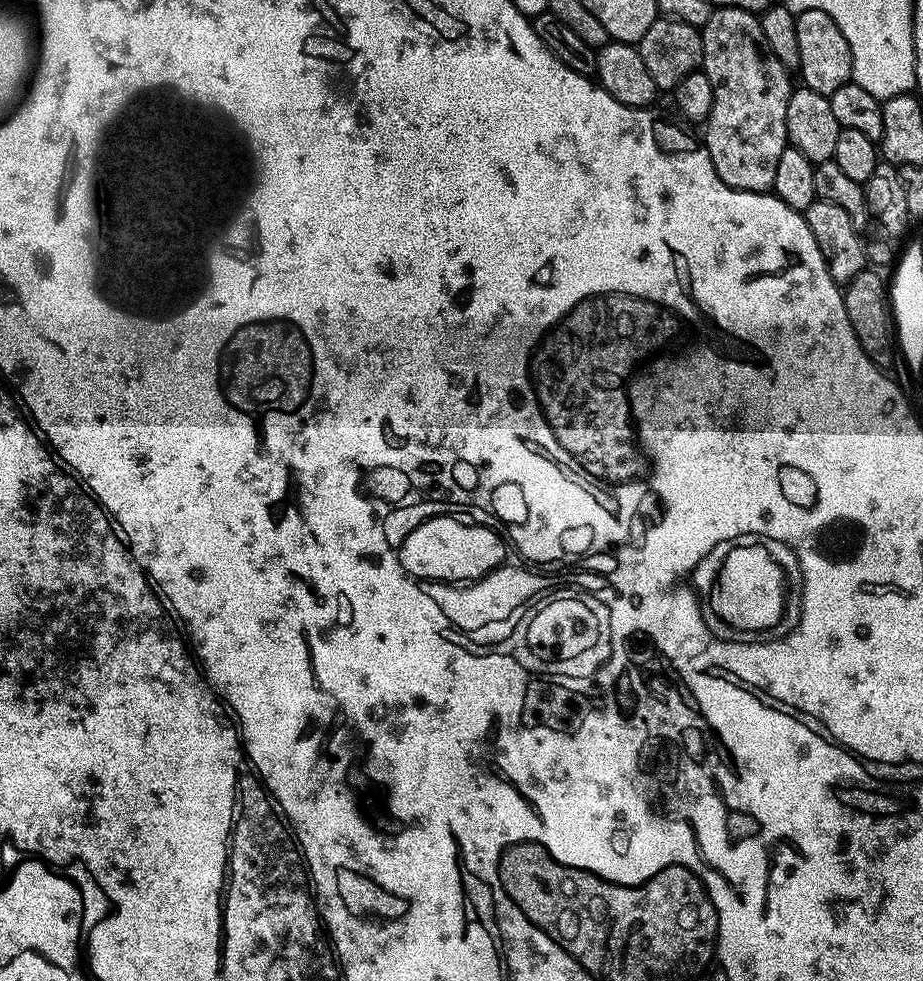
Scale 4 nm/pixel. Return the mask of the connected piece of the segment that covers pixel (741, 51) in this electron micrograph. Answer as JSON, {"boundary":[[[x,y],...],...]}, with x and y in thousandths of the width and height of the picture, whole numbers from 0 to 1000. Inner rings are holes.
{"boundary":[[[772,7],[769,22],[763,24],[758,38],[763,48],[761,71],[769,80],[769,88],[774,88],[774,108],[762,127],[761,143],[761,149],[769,157],[771,174],[792,195],[835,197],[847,153],[855,150],[852,108],[860,93],[855,70],[839,59],[839,51],[834,51],[830,35],[826,35],[822,15],[806,8]]]}

